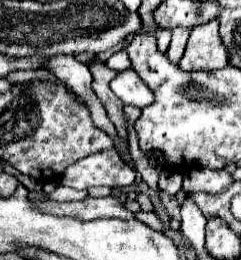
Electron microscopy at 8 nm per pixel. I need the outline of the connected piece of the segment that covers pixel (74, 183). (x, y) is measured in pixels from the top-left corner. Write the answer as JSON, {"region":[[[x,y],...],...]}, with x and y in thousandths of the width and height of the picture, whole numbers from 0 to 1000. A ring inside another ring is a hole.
{"region":[[[477,569],[369,592],[303,623],[253,677],[261,715],[361,731],[378,715],[535,715],[560,700],[560,654],[502,615]]]}

